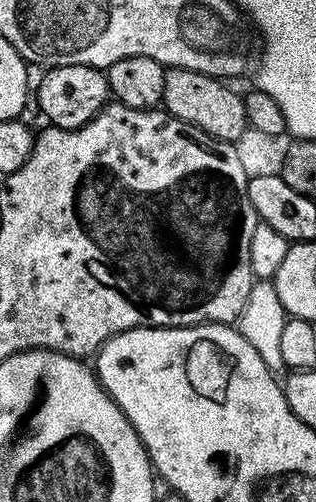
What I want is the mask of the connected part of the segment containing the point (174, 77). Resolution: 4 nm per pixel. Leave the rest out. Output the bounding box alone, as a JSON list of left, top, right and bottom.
[161,67,248,144]

